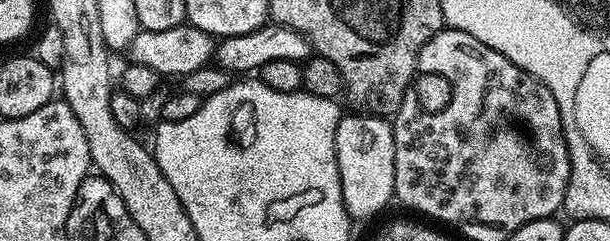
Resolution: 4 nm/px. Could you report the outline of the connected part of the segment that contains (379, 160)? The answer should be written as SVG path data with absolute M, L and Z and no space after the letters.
M352 111L341 116L336 128L336 158L342 183L342 199L353 222L376 217L388 204L393 204L396 192L394 179L394 131L392 121Z

